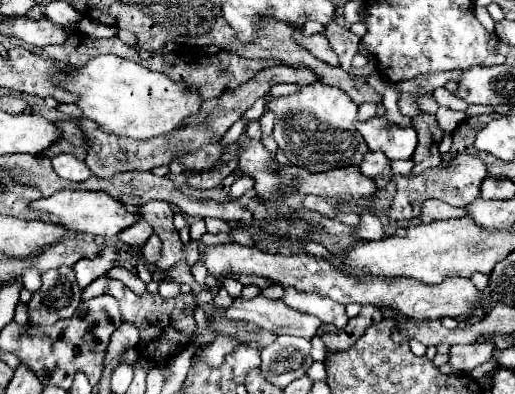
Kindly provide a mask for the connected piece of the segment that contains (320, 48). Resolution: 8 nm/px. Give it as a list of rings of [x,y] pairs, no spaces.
[[[295,27],[295,39],[301,41],[303,47],[307,51],[311,51],[317,59],[321,59],[321,61],[325,61],[325,63],[329,63],[333,67],[339,67],[339,57],[335,55],[335,51],[329,47],[329,41],[321,33],[315,33],[311,37],[303,37],[301,29]]]

